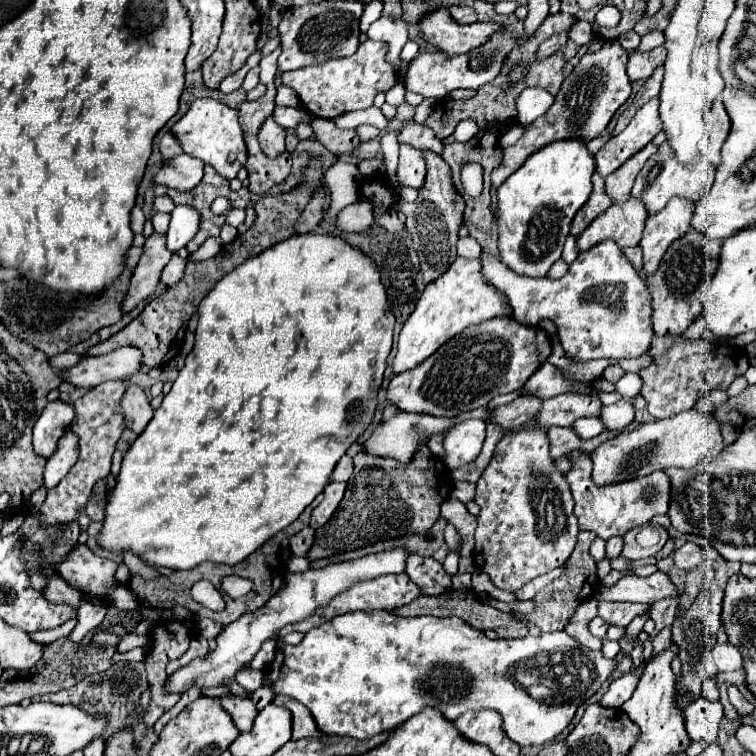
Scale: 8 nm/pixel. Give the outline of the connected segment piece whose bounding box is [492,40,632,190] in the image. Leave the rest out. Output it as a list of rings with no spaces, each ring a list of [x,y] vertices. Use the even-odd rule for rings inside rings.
[[[618,40],[604,42],[604,46],[594,54],[584,54],[580,64],[574,68],[574,72],[562,82],[560,92],[556,94],[556,102],[552,108],[534,120],[528,126],[528,132],[510,148],[504,150],[504,160],[500,166],[492,170],[492,190],[498,190],[502,182],[518,170],[524,160],[534,154],[538,148],[560,140],[560,138],[584,138],[592,140],[600,136],[600,132],[610,122],[612,114],[628,100],[630,96],[630,80],[626,76],[626,64],[628,64],[628,52],[620,46]]]

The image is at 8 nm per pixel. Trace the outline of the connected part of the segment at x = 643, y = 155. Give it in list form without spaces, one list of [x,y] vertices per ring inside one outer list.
[[[650,142],[646,148],[636,152],[626,164],[622,164],[622,168],[618,168],[610,176],[606,176],[606,192],[612,198],[612,202],[624,202],[624,200],[630,198],[630,188],[634,186],[634,180],[636,180],[638,172],[642,170],[646,160],[654,152],[656,152],[656,144]]]

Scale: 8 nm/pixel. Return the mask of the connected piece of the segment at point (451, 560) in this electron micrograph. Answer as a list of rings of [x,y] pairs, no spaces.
[[[460,541],[460,545],[458,546],[458,550],[455,552],[450,552],[442,565],[444,566],[444,569],[448,574],[451,576],[455,575],[458,571],[458,562],[460,559],[460,548],[461,548],[462,542]]]

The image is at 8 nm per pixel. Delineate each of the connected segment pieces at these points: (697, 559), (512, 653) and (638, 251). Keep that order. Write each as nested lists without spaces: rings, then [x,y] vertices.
[[[686,542],[682,548],[674,552],[674,564],[682,570],[692,570],[700,566],[704,560],[704,552],[696,542]]]
[[[378,610],[378,612],[350,612],[350,614],[342,614],[336,616],[334,620],[322,624],[320,628],[310,630],[304,640],[296,646],[292,644],[282,644],[276,650],[276,658],[274,662],[266,668],[266,676],[264,676],[264,686],[272,688],[276,694],[286,694],[292,696],[296,700],[300,700],[314,716],[316,726],[324,732],[324,734],[336,734],[336,736],[352,736],[358,740],[376,736],[378,732],[386,732],[396,728],[398,724],[406,722],[408,718],[412,718],[414,714],[422,712],[426,706],[434,706],[438,710],[442,710],[442,714],[448,720],[456,720],[460,714],[464,714],[466,710],[480,710],[480,708],[494,708],[502,714],[504,718],[504,730],[506,734],[520,746],[544,746],[548,742],[552,742],[554,738],[558,738],[566,726],[570,724],[570,720],[574,718],[578,706],[582,702],[586,702],[592,694],[598,692],[598,688],[602,686],[602,682],[612,674],[614,670],[614,660],[608,660],[602,656],[602,652],[594,652],[588,650],[586,646],[582,646],[580,642],[576,642],[574,638],[570,638],[566,632],[548,632],[548,634],[540,634],[540,636],[526,636],[526,638],[516,638],[516,640],[504,640],[504,638],[496,638],[490,640],[486,638],[480,630],[472,628],[470,624],[466,624],[462,618],[458,616],[448,616],[448,618],[436,618],[436,616],[414,616],[414,618],[400,618],[396,614],[390,614],[386,610]]]
[[[634,246],[634,248],[626,248],[624,254],[628,256],[628,260],[632,262],[632,266],[640,272],[642,270],[642,248],[640,246]]]

